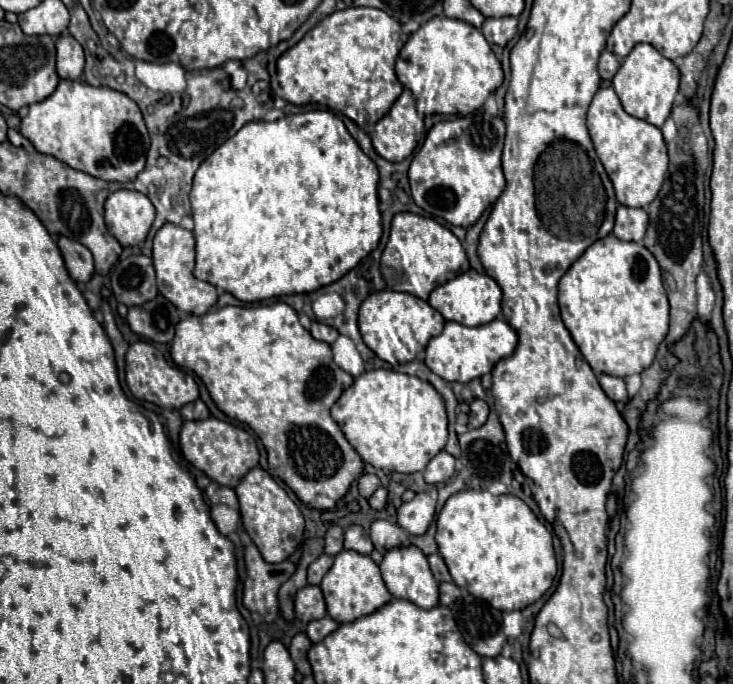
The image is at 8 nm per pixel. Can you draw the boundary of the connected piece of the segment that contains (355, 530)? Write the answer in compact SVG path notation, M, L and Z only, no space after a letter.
M360 526L346 528L346 532L344 532L344 548L354 550L354 552L364 554L364 556L370 556L370 552L374 550L370 536Z

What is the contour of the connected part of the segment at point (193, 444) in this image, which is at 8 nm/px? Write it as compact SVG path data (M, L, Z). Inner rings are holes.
M208 418L208 420L200 420L200 422L184 422L182 432L180 432L180 450L182 456L196 466L198 470L202 470L208 478L216 480L222 486L228 488L236 488L242 480L242 476L246 476L246 472L250 472L250 468L258 466L258 446L252 434L248 434L246 430L232 426L228 422L216 420L216 418Z

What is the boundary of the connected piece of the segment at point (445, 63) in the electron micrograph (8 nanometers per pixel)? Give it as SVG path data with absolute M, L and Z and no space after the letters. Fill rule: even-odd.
M446 16L426 22L408 38L396 60L396 76L414 94L420 114L448 116L468 116L478 110L504 78L500 60L482 32L462 20Z

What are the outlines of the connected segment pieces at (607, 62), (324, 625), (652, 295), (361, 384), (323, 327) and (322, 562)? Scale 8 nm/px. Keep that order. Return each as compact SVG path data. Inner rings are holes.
M604 50L604 52L600 54L598 74L600 74L602 80L612 80L614 74L616 74L616 70L618 70L618 66L620 66L620 62L618 62L618 58L616 58L612 52L606 52L606 50Z
M324 616L320 620L310 622L306 628L306 634L312 642L318 642L318 640L324 640L330 632L334 632L334 628L338 628L338 624L330 616Z
M614 234L596 240L578 260L574 260L574 264L560 278L558 304L564 326L596 374L620 378L640 374L652 364L658 344L668 332L668 300L656 258L644 246L638 246L636 242L624 242Z
M380 368L358 376L332 406L332 416L364 462L392 472L410 474L424 470L430 458L444 450L448 440L442 396L438 396L432 384L394 370Z
M312 322L312 328L310 328L310 334L316 338L316 340L322 340L326 344L334 344L334 340L338 338L338 330L328 326L328 324L322 324L322 322Z
M322 554L318 560L314 560L308 566L308 584L320 584L322 576L332 568L332 562L334 562L334 558L328 554Z

